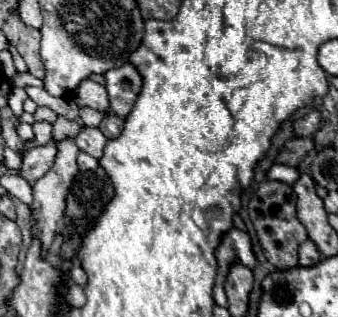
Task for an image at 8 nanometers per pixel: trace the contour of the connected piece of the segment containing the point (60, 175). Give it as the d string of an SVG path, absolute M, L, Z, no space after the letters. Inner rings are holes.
M68 137L68 139L62 139L62 141L56 141L56 147L58 147L58 153L56 153L56 159L54 159L54 165L50 167L50 171L40 177L34 187L32 187L32 203L30 203L30 229L32 229L32 237L40 241L40 255L46 257L50 245L54 243L54 237L58 235L58 229L60 229L60 219L62 219L62 213L64 213L64 199L66 199L66 193L68 193L68 187L72 185L72 179L74 175L78 173L78 165L76 165L76 155L78 155L78 147L76 147L76 141L74 137Z

